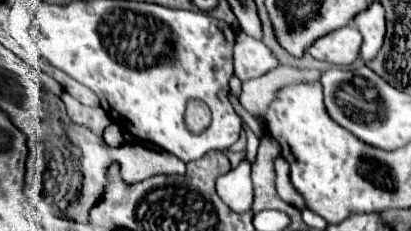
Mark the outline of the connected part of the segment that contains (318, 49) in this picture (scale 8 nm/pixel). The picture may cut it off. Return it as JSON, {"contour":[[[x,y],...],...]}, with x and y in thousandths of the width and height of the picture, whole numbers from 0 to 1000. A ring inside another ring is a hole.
{"contour":[[[837,113],[764,173],[749,225],[774,260],[822,286],[847,286],[871,251],[876,190],[881,190],[876,139],[866,139],[861,113]]]}

